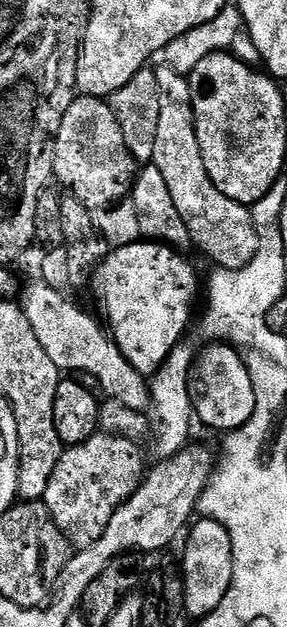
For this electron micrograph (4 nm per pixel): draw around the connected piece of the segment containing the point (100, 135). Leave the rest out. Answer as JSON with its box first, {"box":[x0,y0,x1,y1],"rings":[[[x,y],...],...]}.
{"box":[55,96,137,209],"rings":[[[76,96],[69,111],[61,119],[61,127],[55,136],[56,146],[75,145],[71,153],[71,165],[58,174],[57,181],[74,196],[80,198],[87,209],[118,203],[128,196],[137,176],[137,162],[125,143],[125,135],[113,115],[110,104],[102,97]]]}

